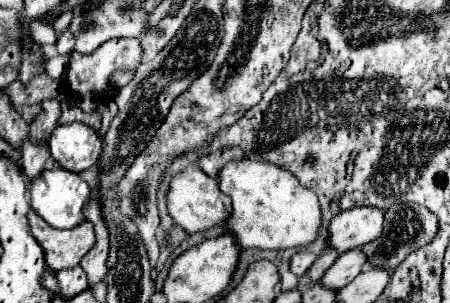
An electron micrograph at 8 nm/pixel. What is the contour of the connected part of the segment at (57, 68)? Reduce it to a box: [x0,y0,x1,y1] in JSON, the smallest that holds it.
[43,45,72,79]

